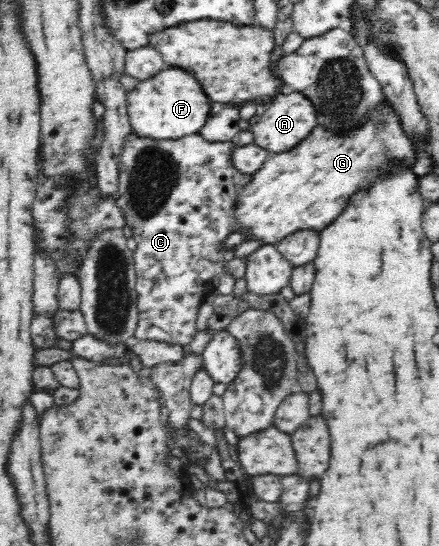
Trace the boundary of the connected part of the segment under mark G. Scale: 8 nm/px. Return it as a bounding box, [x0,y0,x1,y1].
[231,105,412,245]

